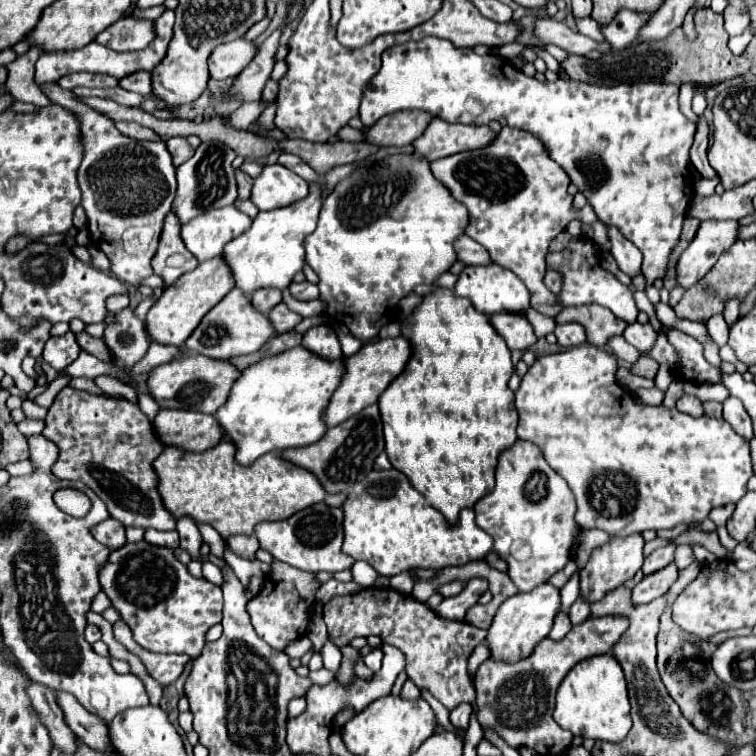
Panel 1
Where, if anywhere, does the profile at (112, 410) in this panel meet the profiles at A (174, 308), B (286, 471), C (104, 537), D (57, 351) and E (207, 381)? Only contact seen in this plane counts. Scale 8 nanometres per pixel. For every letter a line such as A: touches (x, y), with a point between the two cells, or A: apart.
A: apart
B: touches (158, 485)
C: touches (118, 520)
D: apart
E: apart

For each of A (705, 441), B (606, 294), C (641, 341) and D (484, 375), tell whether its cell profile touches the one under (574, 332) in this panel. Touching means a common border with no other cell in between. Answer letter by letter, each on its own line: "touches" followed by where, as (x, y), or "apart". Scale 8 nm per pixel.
A: touches (575, 346)
B: apart
C: apart
D: apart

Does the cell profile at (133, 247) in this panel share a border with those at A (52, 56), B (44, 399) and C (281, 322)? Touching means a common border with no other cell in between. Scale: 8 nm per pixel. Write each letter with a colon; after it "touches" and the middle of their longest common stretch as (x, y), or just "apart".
A: touches (48, 81)
B: apart
C: apart

